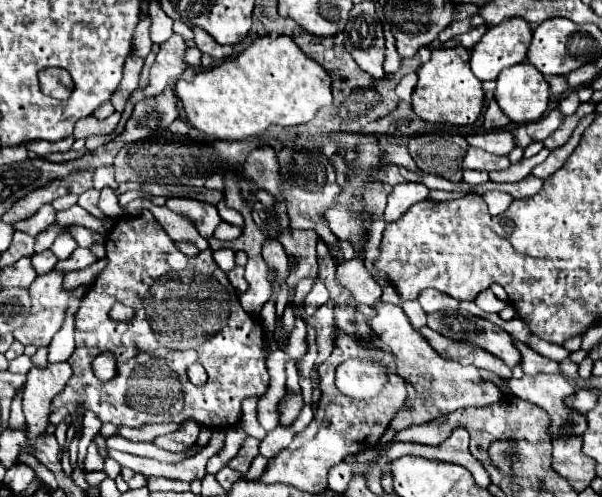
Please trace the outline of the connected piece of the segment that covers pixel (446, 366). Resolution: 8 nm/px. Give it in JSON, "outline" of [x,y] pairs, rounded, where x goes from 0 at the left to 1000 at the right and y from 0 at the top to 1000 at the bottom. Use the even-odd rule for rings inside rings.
{"outline":[[[628,606],[621,614],[621,626],[625,626],[625,634],[618,642],[611,642],[611,658],[618,662],[618,670],[625,670],[625,682],[631,682],[635,694],[645,698],[661,718],[661,755],[678,763],[688,779],[694,779],[694,787],[714,791],[714,803],[708,803],[708,807],[698,803],[698,807],[684,811],[684,823],[668,823],[661,835],[656,835],[646,853],[648,863],[661,869],[681,855],[708,851],[731,831],[751,831],[751,827],[777,819],[777,815],[797,819],[797,815],[814,815],[814,811],[831,807],[831,799],[834,799],[831,783],[814,767],[801,767],[791,738],[784,738],[784,734],[771,738],[751,722],[731,718],[711,694],[711,686],[691,662],[684,662],[678,638],[671,634],[671,626],[661,614]],[[714,815],[724,819],[728,827],[714,827]]]}

